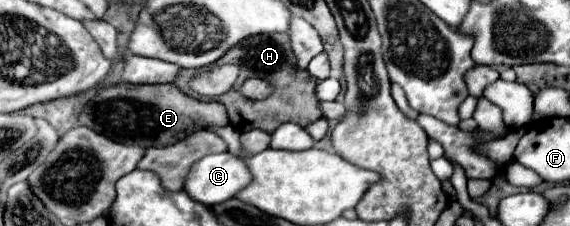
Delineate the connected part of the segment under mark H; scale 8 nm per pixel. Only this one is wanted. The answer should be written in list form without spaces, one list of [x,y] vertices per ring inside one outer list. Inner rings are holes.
[[[275,33],[275,35],[255,35],[249,37],[245,41],[241,41],[239,45],[235,45],[227,55],[221,57],[223,63],[237,63],[241,73],[237,83],[223,95],[213,97],[215,101],[223,103],[227,107],[231,125],[237,131],[249,131],[249,129],[261,129],[261,131],[269,131],[273,133],[281,123],[285,121],[295,121],[301,127],[307,127],[309,123],[321,119],[321,107],[319,107],[319,99],[315,95],[315,85],[317,81],[305,71],[299,69],[295,63],[295,55],[291,51],[291,43],[289,43],[289,35],[285,33]],[[249,77],[261,77],[267,79],[275,91],[271,97],[267,97],[265,101],[251,101],[247,97],[241,95],[241,83]]]

